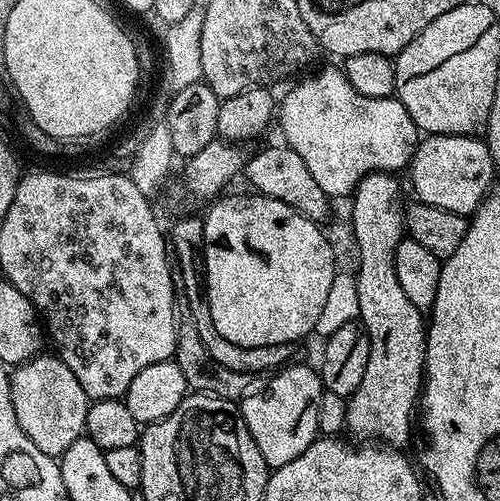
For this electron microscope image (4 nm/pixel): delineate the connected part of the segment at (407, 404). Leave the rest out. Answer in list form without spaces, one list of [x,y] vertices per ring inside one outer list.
[[[369,172],[366,177],[362,181],[359,182],[356,187],[354,187],[352,193],[352,199],[349,201],[350,204],[350,228],[354,231],[354,244],[358,247],[358,272],[355,271],[353,273],[354,281],[356,282],[356,298],[358,299],[358,320],[364,326],[364,330],[368,334],[368,338],[370,339],[370,349],[368,350],[368,367],[364,369],[364,378],[360,381],[360,386],[356,386],[356,390],[352,393],[352,395],[348,398],[348,403],[346,405],[346,428],[348,429],[349,435],[351,437],[354,436],[366,436],[362,438],[369,438],[371,441],[374,442],[381,442],[383,445],[386,446],[403,446],[402,444],[406,444],[410,440],[410,419],[415,419],[416,416],[416,405],[419,403],[420,400],[420,393],[422,391],[422,378],[426,375],[426,325],[427,321],[424,319],[424,312],[423,309],[417,308],[416,306],[412,306],[412,302],[408,299],[407,296],[404,295],[404,289],[400,286],[400,278],[396,278],[396,266],[394,265],[394,259],[396,258],[396,246],[399,244],[401,240],[404,238],[404,204],[401,204],[398,201],[398,179],[397,175],[388,173],[388,172]]]

